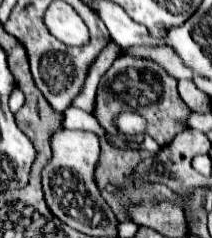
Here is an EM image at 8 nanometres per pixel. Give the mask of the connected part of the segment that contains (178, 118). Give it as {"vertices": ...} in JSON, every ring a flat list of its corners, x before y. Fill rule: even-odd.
{"vertices":[[119,55,117,61,101,79,95,103,95,117,109,133,121,135,119,129,115,127,115,117,127,111,135,111,147,121,145,133,151,135,161,147,169,145,171,139,185,129,185,119,189,117,189,107,177,93,177,79,173,79,155,61,131,55]]}

